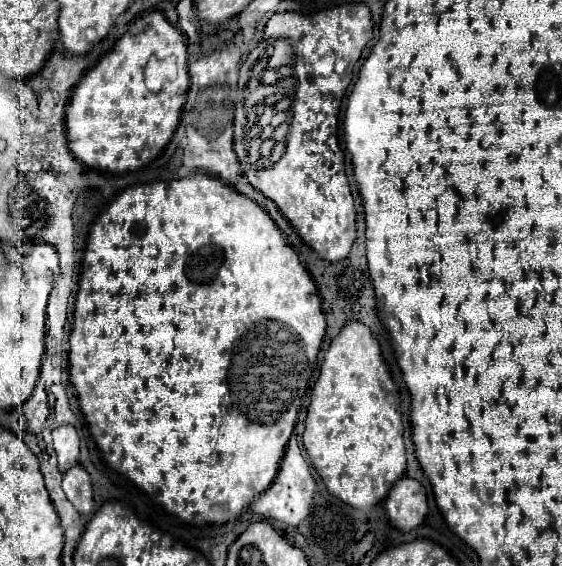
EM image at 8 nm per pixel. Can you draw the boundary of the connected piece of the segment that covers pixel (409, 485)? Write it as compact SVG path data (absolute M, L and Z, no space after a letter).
M404 476L396 482L396 486L392 486L388 498L384 500L384 508L392 526L400 530L414 530L428 514L426 490L418 480Z

